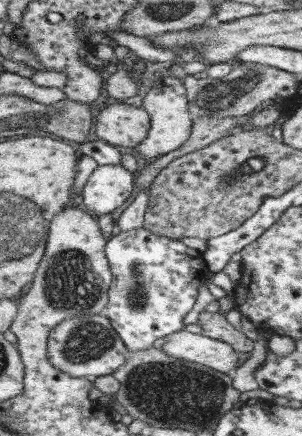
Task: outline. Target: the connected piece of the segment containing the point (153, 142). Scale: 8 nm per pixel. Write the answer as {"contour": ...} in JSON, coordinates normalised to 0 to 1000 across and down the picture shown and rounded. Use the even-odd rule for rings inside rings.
{"contour":[[[556,174],[510,193],[477,222],[470,248],[493,261],[497,294],[487,319],[444,339],[460,349],[450,360],[467,376],[510,369],[523,358],[550,356],[553,351],[579,346],[579,342],[599,339],[639,305],[642,268],[636,259],[626,259],[616,204],[603,193],[603,183],[593,179]]]}

